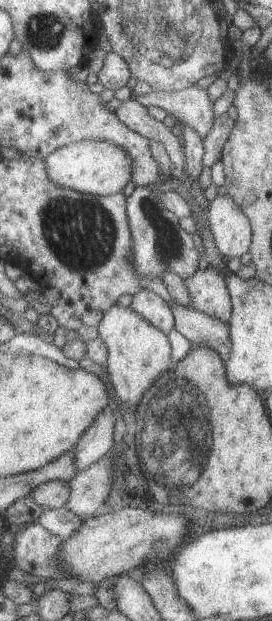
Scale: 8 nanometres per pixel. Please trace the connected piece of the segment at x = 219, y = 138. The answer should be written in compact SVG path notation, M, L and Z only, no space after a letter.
M232 107L228 113L224 113L213 120L210 134L203 140L205 146L204 166L211 167L215 162L221 160L223 146L232 132L232 126L234 126L232 120L235 116L236 110Z

